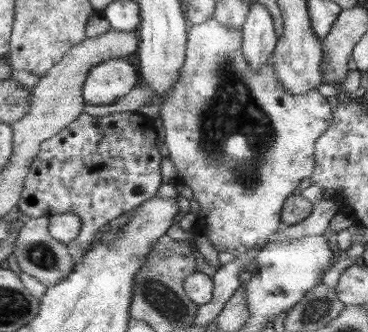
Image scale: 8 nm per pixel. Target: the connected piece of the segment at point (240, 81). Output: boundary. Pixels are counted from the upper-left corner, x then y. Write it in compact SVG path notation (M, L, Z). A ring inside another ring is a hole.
M211 16L201 24L193 24L189 30L188 56L184 61L183 69L180 71L180 79L169 88L168 95L161 96L158 100L160 105L160 118L165 127L164 146L167 157L177 169L178 182L191 187L193 198L199 202L201 209L197 215L197 220L205 223L205 230L201 234L207 235L214 248L219 251L227 251L231 255L241 255L247 253L259 244L265 244L266 239L277 233L279 223L281 223L281 210L285 199L296 192L299 192L299 184L305 177L310 177L315 167L315 140L327 130L333 119L332 102L324 97L317 88L309 89L301 95L287 92L287 88L281 84L275 75L275 69L270 61L260 69L252 69L248 60L242 53L242 28L233 28L217 22L215 16Z

